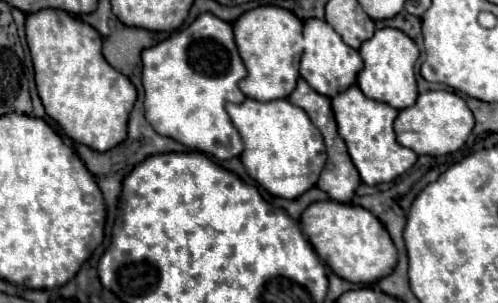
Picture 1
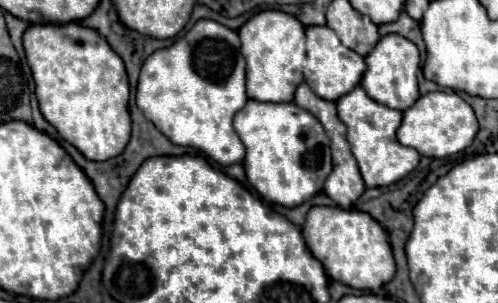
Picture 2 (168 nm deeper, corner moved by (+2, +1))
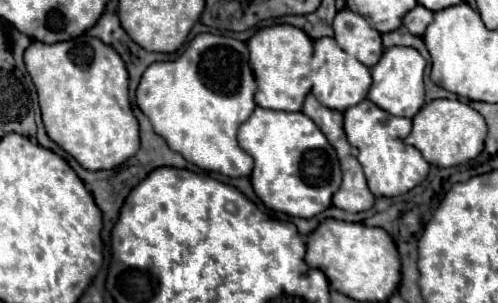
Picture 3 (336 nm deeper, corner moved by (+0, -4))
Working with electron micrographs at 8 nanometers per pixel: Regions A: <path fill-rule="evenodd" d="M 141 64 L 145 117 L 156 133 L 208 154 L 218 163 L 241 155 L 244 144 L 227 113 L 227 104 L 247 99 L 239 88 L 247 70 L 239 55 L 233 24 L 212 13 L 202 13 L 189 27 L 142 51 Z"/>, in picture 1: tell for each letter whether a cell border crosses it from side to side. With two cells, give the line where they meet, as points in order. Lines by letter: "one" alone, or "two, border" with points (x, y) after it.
A: one

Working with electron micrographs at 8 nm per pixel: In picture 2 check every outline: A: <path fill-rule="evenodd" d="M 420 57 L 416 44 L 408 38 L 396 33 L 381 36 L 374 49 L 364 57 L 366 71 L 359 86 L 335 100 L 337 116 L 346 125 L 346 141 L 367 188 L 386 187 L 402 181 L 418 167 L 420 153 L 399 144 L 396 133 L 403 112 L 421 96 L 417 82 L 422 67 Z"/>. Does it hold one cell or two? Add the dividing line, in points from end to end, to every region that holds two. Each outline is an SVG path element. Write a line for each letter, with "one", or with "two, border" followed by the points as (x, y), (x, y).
A: two, border (359, 85), (373, 99), (398, 109), (402, 113)

